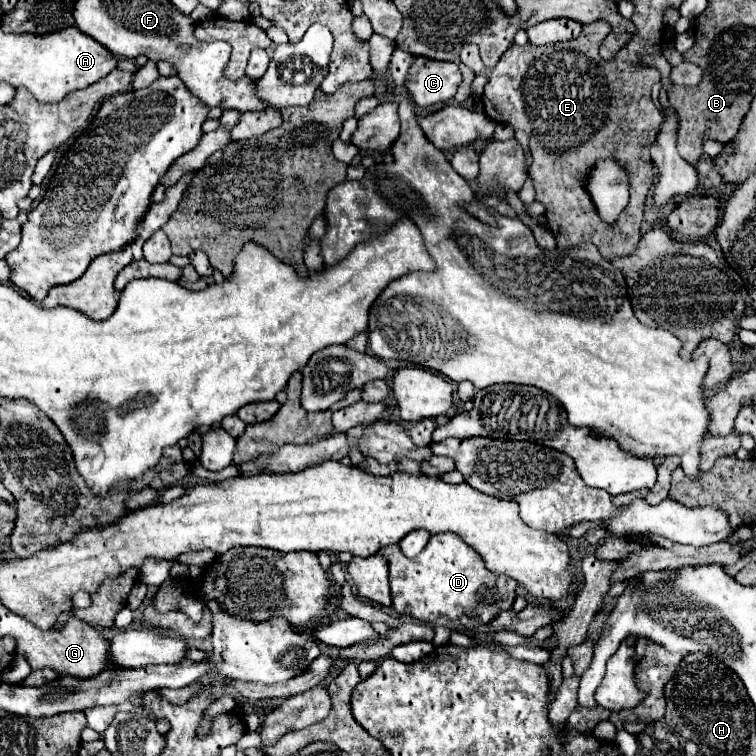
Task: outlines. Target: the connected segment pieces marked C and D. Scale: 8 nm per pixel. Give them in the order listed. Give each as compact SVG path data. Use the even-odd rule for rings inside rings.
M422 56L414 58L414 64L406 76L406 88L418 108L430 108L434 104L446 104L454 98L462 74L454 62L436 62Z
M434 534L432 540L416 558L406 558L400 552L400 546L382 548L380 554L390 564L390 588L392 588L394 610L398 614L432 622L436 632L434 646L448 644L452 630L484 626L492 618L496 618L502 610L510 610L514 604L518 582L512 578L488 572L478 552L472 546L464 544L464 540L460 540L456 534ZM498 594L500 594L500 600L496 600ZM478 604L488 604L488 606L500 604L500 608L472 610Z

